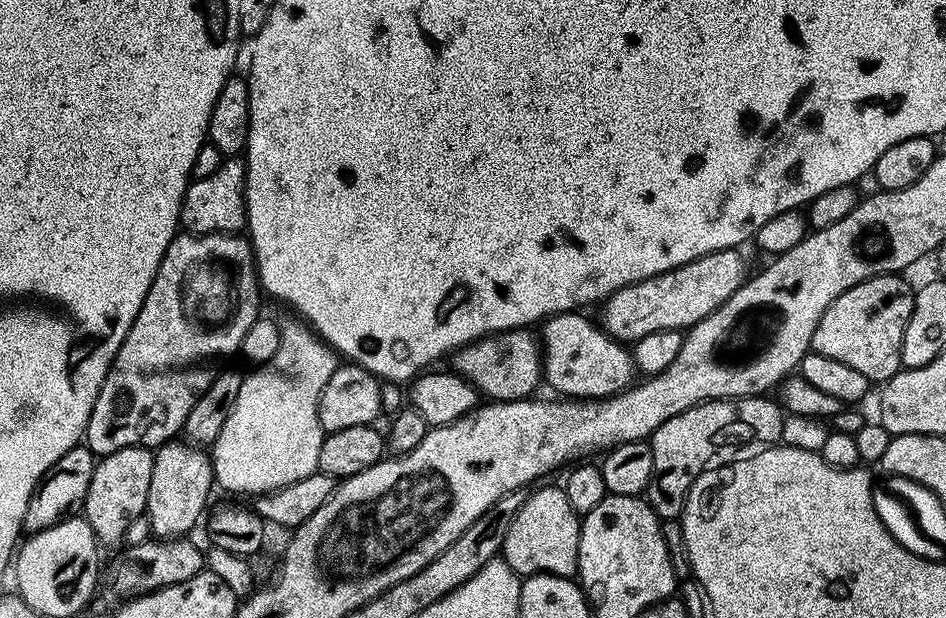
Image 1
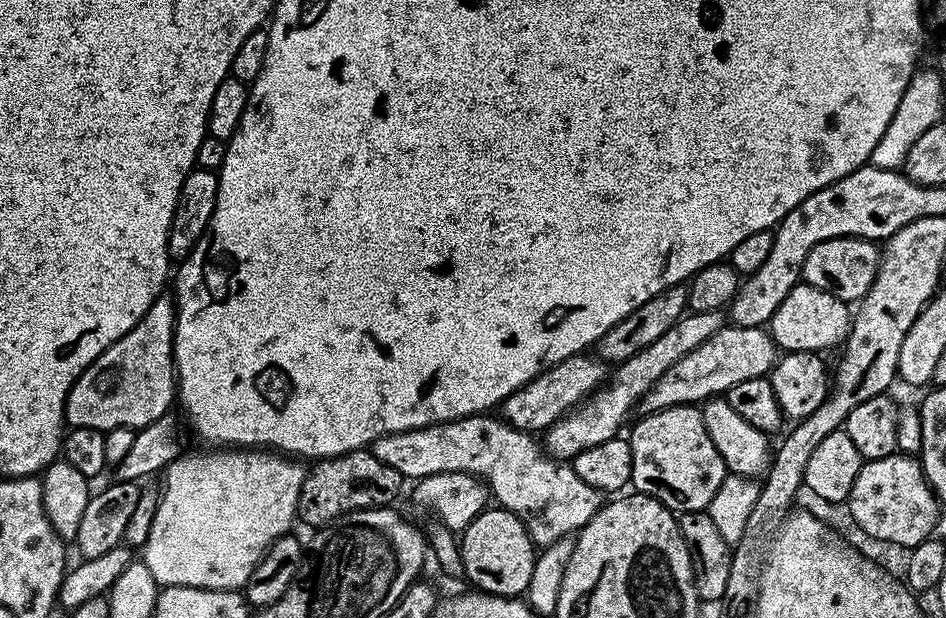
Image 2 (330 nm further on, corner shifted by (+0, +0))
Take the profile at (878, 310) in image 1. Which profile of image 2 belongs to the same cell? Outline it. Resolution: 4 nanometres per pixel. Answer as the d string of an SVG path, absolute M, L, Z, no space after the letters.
M806 283L795 284L786 294L782 306L772 316L770 335L776 342L777 349L789 352L818 352L824 348L843 345L847 341L852 327L853 313L848 312L849 305L839 300L834 294L823 292L820 288L812 288Z

